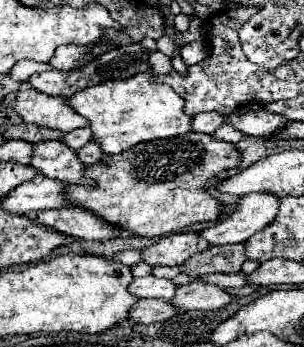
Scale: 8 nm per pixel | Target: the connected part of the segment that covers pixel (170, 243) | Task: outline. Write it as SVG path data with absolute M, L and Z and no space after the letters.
M173 233L163 237L159 243L141 249L141 259L151 267L157 265L183 265L191 253L207 249L205 241L199 241L197 233Z

